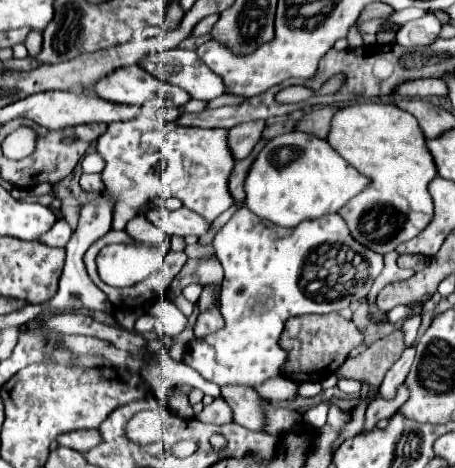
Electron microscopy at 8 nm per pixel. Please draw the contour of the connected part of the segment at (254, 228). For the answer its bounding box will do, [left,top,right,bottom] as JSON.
[184,207,384,389]

